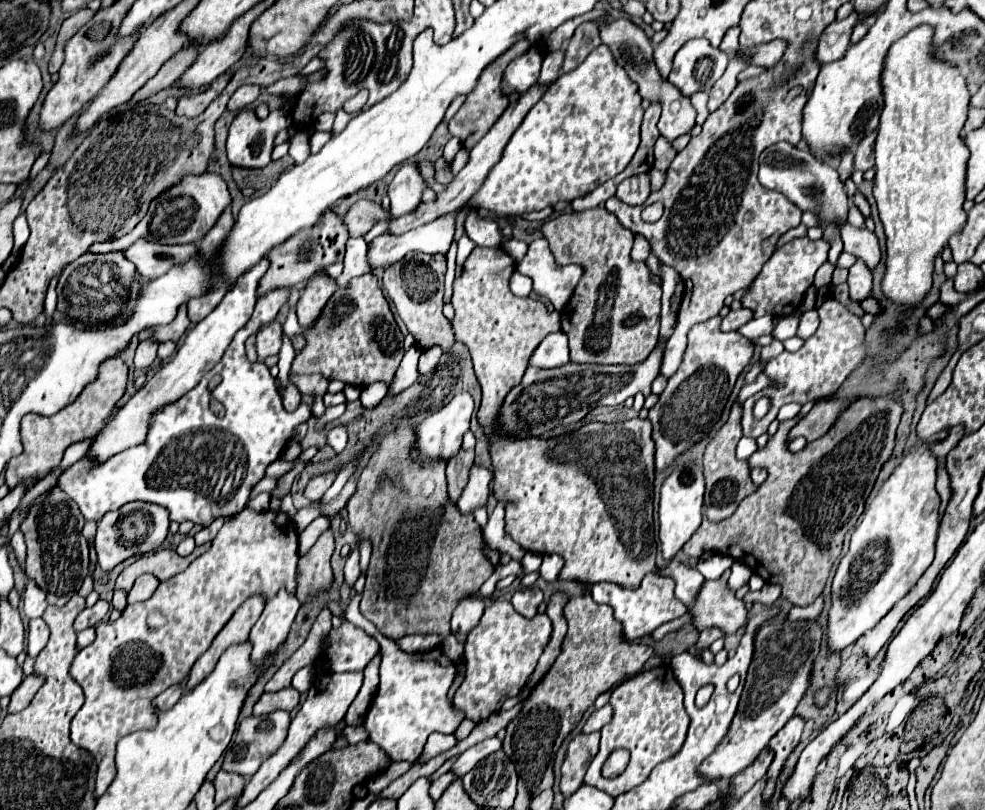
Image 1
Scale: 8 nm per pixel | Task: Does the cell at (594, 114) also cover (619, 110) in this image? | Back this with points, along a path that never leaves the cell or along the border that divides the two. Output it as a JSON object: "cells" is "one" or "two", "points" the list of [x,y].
{"cells":"one","points":[[607,110]]}

